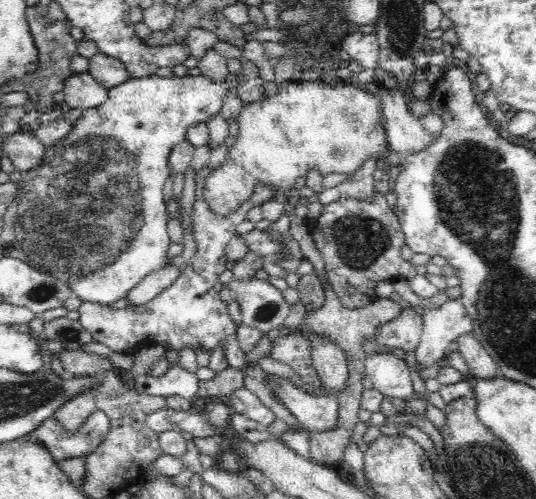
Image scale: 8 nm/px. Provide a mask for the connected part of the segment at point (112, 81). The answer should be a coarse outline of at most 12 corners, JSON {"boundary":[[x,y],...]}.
{"boundary":[[96,53],[87,70],[106,90],[131,78],[118,59]]}

